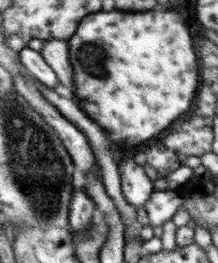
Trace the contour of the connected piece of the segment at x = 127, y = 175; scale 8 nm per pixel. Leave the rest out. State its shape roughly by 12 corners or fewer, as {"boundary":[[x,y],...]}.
{"boundary":[[124,153],[119,164],[128,203],[147,206],[155,189],[144,167]]}

